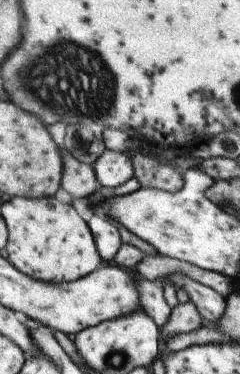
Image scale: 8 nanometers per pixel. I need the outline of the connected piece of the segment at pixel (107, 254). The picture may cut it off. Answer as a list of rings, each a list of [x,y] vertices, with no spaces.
[[[95,214],[89,217],[86,224],[93,236],[97,253],[101,259],[105,259],[105,261],[114,259],[115,254],[123,244],[117,228],[105,217]]]

